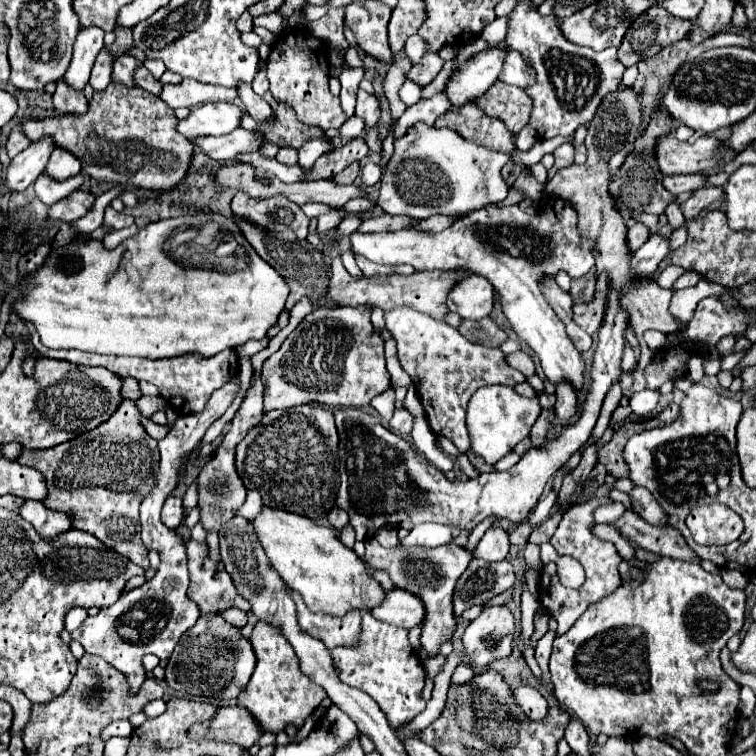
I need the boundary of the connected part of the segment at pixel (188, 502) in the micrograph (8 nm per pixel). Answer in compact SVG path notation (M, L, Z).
M196 478L183 497L183 508L187 514L189 514L198 504L197 482L198 479Z

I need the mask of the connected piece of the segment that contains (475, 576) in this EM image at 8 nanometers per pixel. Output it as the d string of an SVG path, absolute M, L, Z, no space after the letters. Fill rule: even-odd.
M473 559L467 571L459 577L453 593L453 613L459 617L473 605L483 605L491 597L505 593L515 583L515 573L509 561L487 563Z

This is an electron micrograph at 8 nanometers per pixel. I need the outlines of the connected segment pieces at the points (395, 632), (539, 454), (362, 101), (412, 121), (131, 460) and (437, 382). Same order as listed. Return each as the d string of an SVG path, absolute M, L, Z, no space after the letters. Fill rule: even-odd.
M365 611L359 645L351 649L337 647L331 651L331 655L335 667L339 669L339 679L351 687L369 693L385 713L391 729L409 723L425 709L425 699L421 697L425 685L425 669L421 665L417 651L411 647L407 639L407 629L375 621L375 617L371 617L371 613Z
M609 293L605 323L597 335L597 349L591 365L591 381L585 393L581 415L575 423L563 427L555 439L543 447L529 449L521 461L501 473L481 473L477 479L449 481L435 465L431 465L423 453L419 453L403 437L383 427L379 417L369 415L363 409L339 409L335 411L335 425L339 433L339 473L341 487L337 507L349 513L357 539L365 541L369 531L377 531L383 525L395 525L413 529L417 523L433 521L443 525L461 525L473 529L489 515L505 517L513 523L521 523L537 505L547 479L563 467L569 457L587 443L597 423L603 399L607 391L621 379L621 357L625 349L627 311L619 305L619 293ZM383 473L395 473L397 485L393 485Z
M357 91L357 111L355 115L363 117L367 125L375 125L379 121L379 101L375 95L369 95L365 91Z
M439 91L435 97L431 97L427 101L419 101L415 105L407 107L405 113L401 115L401 119L397 121L395 129L393 129L393 139L403 137L417 123L433 125L435 119L441 117L447 109L449 109L449 103L447 103L447 97L445 97L443 91Z
M123 401L119 405L119 411L111 415L111 419L83 435L77 435L75 439L61 443L51 449L35 451L35 449L23 449L21 457L17 459L23 465L31 465L39 469L47 479L47 499L43 501L45 507L53 511L67 513L71 517L73 529L81 529L85 533L91 533L99 541L103 541L109 549L115 549L123 557L131 559L135 565L149 569L147 549L141 541L141 523L139 523L139 505L143 497L153 489L155 485L155 473L159 469L159 449L157 441L151 439L145 429L139 423L141 413L137 411L133 401Z
M393 307L393 309L387 309L383 313L383 319L385 319L385 331L389 331L391 337L395 339L395 343L397 343L399 363L409 373L409 377L413 379L417 395L421 397L429 427L437 435L443 435L449 441L453 441L457 445L457 449L461 453L465 453L471 447L471 439L469 439L467 425L465 425L465 413L467 413L469 397L479 387L485 387L485 385L511 385L513 387L517 383L523 383L525 377L505 363L505 355L499 349L491 349L491 347L485 347L485 345L479 345L479 343L471 343L457 329L453 329L445 321L435 321L427 313L421 313L421 311L411 309L411 307Z

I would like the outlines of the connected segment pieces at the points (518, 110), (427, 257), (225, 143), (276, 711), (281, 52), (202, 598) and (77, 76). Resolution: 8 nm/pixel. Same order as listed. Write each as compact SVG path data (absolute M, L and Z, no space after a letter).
M497 81L483 97L475 99L475 103L489 115L499 117L511 133L519 133L527 123L533 109L533 101L519 87L509 87Z
M543 197L537 205L535 215L527 215L519 209L519 205L511 207L485 207L479 211L473 211L461 219L457 219L451 227L447 227L441 233L423 233L423 231L395 231L395 233L353 233L351 235L353 253L365 255L373 263L381 265L411 265L415 271L467 271L473 275L487 277L491 281L495 295L499 297L501 311L509 319L513 331L519 335L521 341L525 341L539 357L543 373L549 381L557 383L561 379L573 381L573 385L579 389L583 383L583 357L573 347L571 339L565 333L565 325L559 321L551 305L545 301L541 293L541 279L543 277L555 277L559 271L565 271L569 277L583 277L591 267L595 267L593 257L593 241L583 237L577 227L577 213L569 201L563 201L559 197Z
M235 129L235 133L227 133L227 135L219 135L219 137L197 137L191 143L193 143L193 147L201 149L207 157L211 157L215 161L237 163L235 155L259 149L265 143L265 139L259 137L255 131Z
M259 621L249 641L257 655L257 667L247 689L243 689L243 693L237 697L237 705L245 707L255 717L263 733L277 735L289 725L303 727L305 719L327 697L325 691L319 685L315 685L311 679L307 681L307 677L299 669L299 661L289 641L281 635L277 627L271 627L271 625L265 625L265 621Z
M299 31L279 37L273 43L271 55L267 59L267 79L269 91L277 101L289 103L301 123L315 125L321 129L339 129L347 117L343 115L339 97L329 91L329 69L323 69L327 53L317 53L309 47L309 41L299 41Z
M183 539L183 543L187 545L187 561L189 561L189 573L191 573L187 595L191 597L191 601L195 601L199 605L199 611L201 613L221 613L229 607L245 609L245 605L249 605L249 603L237 593L235 583L231 581L231 575L225 571L223 561L213 561L209 557L207 541Z
M87 27L79 31L73 49L73 59L65 75L61 77L63 81L67 81L67 85L73 85L73 89L83 89L87 85L95 57L103 49L103 35L105 31L99 27Z

